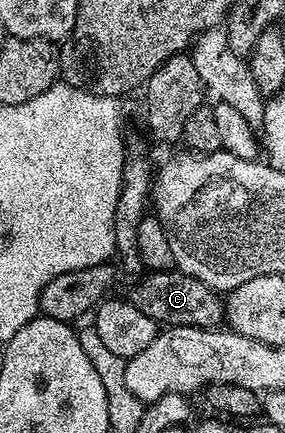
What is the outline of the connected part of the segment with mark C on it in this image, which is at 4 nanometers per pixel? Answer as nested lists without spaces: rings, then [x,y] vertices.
[[[149,271],[134,285],[137,286],[127,293],[127,300],[139,307],[143,315],[151,315],[158,326],[198,325],[200,329],[211,329],[222,324],[225,316],[222,294],[191,275],[180,271]]]

